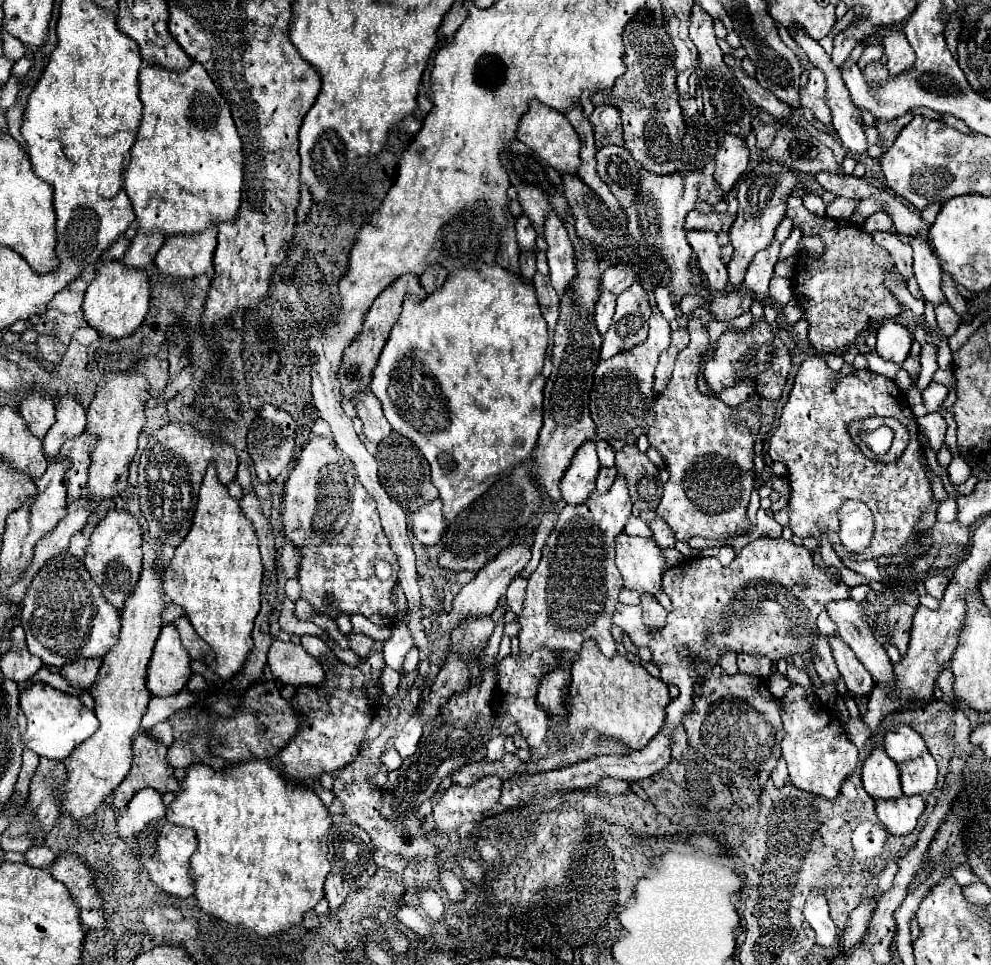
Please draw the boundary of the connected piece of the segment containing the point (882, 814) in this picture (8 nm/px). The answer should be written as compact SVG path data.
M904 795L900 799L876 801L876 813L890 835L910 835L918 825L918 817L924 813L924 805L920 795Z

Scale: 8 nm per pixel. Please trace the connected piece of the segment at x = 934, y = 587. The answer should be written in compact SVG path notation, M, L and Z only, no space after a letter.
M938 573L938 575L928 577L928 579L924 581L924 585L926 585L928 595L932 595L932 597L936 597L936 599L942 599L942 595L944 595L944 591L946 591L946 587L948 587L948 577L942 575L942 573Z

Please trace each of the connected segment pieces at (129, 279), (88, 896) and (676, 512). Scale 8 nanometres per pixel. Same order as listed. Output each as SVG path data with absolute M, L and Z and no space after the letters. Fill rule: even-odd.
M104 261L98 263L96 277L86 289L82 311L86 323L94 327L102 337L124 339L142 325L148 313L148 301L150 301L150 287L148 275L144 271L130 269L122 261Z
M60 855L52 865L52 877L64 883L80 907L82 923L88 929L104 929L106 921L102 917L102 901L96 887L92 885L90 869L74 855Z
M692 317L686 329L690 333L690 345L678 355L674 373L666 385L666 391L656 399L654 403L656 421L646 433L650 447L662 455L666 469L670 473L670 479L664 485L664 495L656 509L656 515L670 525L676 541L688 541L694 535L704 539L734 537L744 533L750 525L746 517L746 507L756 487L754 441L760 433L760 419L762 419L760 399L756 395L750 395L742 405L728 407L718 397L702 395L698 391L698 371L700 371L700 357L710 349L710 337L698 317Z

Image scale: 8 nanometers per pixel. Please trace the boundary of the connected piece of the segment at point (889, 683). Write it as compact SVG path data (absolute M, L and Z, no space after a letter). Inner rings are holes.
M832 601L828 603L828 615L838 625L838 635L842 641L856 653L858 661L870 671L876 685L886 685L888 689L894 689L894 669L892 661L874 637L870 625L862 619L862 607L852 601Z

